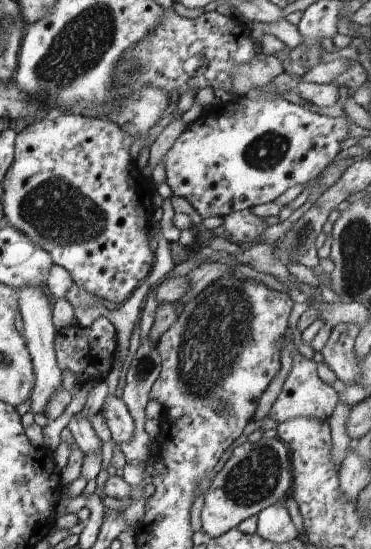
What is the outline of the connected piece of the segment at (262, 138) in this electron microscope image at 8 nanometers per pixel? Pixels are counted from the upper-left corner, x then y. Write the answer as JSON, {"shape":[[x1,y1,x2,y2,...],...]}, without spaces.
{"shape":[[240,96,238,102,228,102,224,105,218,104,216,109,210,108,202,111,201,116,195,121,193,126,186,127,186,130,176,139,176,142,164,155,165,170,166,170,166,182,172,189,174,195,186,198,194,209,198,212,198,215,202,219,206,219,212,216,226,217,232,212,240,212,248,209,252,209,257,205,273,202,281,196,286,190,296,186,296,184,309,184,314,178,320,174,322,170,325,170,328,165,334,160,334,157,338,154,340,148,340,141,348,138,348,123,350,118,346,116,330,117,327,115,321,115,314,113,306,108,293,104,288,101,281,101,273,98,273,101,261,99,261,100,249,100,245,96]]}

